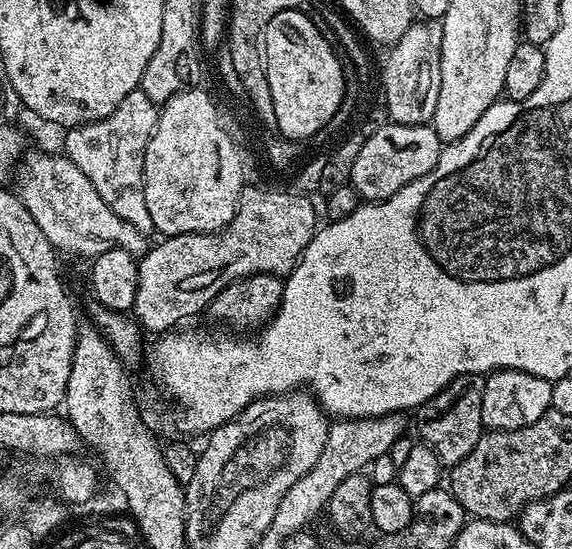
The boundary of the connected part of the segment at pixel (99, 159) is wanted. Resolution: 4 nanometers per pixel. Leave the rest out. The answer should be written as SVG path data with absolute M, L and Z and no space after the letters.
M141 90L125 94L125 102L100 120L81 124L66 133L67 148L65 154L93 182L97 194L101 194L101 202L117 214L117 218L125 218L138 232L147 234L152 231L149 210L145 210L145 190L143 189L143 163L145 150L149 146L149 138L155 132L155 124L159 120L159 108Z

